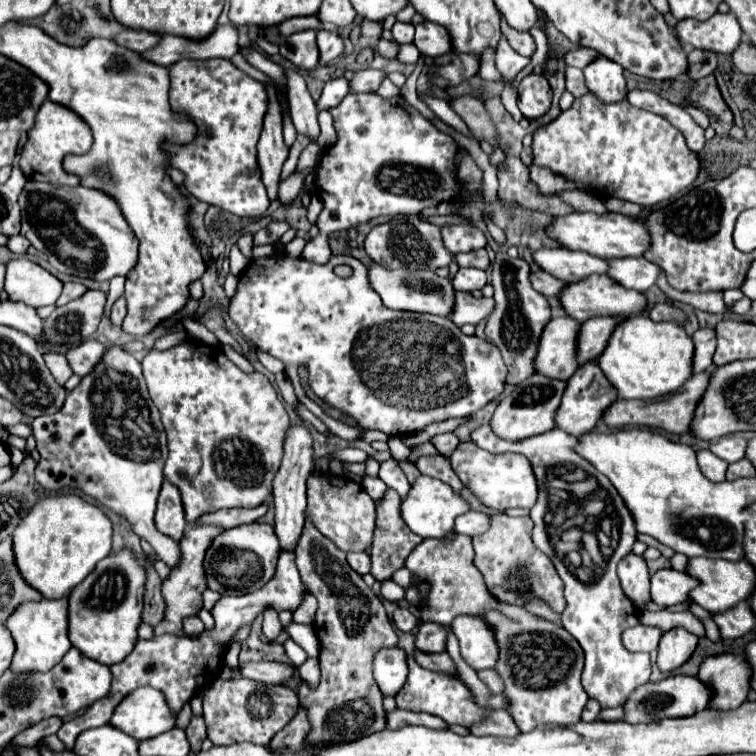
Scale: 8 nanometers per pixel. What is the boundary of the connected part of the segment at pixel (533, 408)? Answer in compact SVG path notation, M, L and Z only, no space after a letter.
M539 374L529 376L523 384L515 386L515 390L499 402L495 414L489 422L491 430L499 438L509 440L509 442L519 442L529 436L537 436L537 434L551 430L553 428L553 414L555 414L555 408L559 408L563 388L565 388L565 382L561 382L561 380L551 380L551 378L539 376Z

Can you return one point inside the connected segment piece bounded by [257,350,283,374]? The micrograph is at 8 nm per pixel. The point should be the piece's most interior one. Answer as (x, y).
(272, 364)

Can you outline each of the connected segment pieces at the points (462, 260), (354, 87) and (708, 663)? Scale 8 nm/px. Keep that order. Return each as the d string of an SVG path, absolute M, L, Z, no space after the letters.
M479 248L479 250L457 254L457 262L459 262L459 266L473 266L473 268L485 270L489 266L489 256L487 256L485 248Z
M363 68L355 72L355 78L351 80L351 92L377 92L381 82L387 78L383 70L373 70L373 68Z
M717 654L717 656L705 658L697 674L697 678L703 684L713 688L709 708L715 708L715 710L733 710L747 700L747 692L749 692L747 676L749 672L747 672L747 664L743 664L743 656L735 656L735 654Z

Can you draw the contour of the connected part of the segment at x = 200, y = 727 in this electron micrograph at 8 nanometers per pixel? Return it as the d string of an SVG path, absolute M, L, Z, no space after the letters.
M193 716L191 718L191 724L185 728L185 732L187 732L187 740L191 744L191 754L197 754L201 750L203 740L207 738L205 736L205 722L203 722L203 718Z

